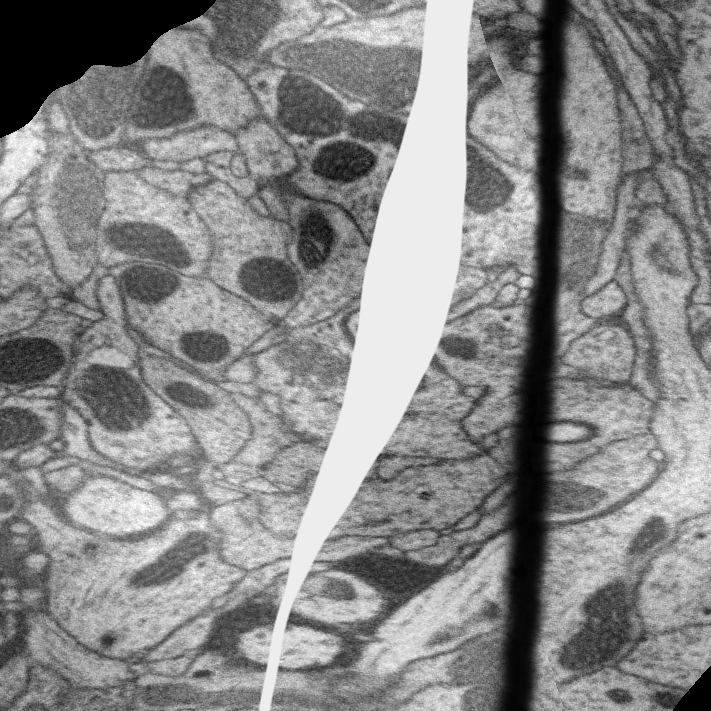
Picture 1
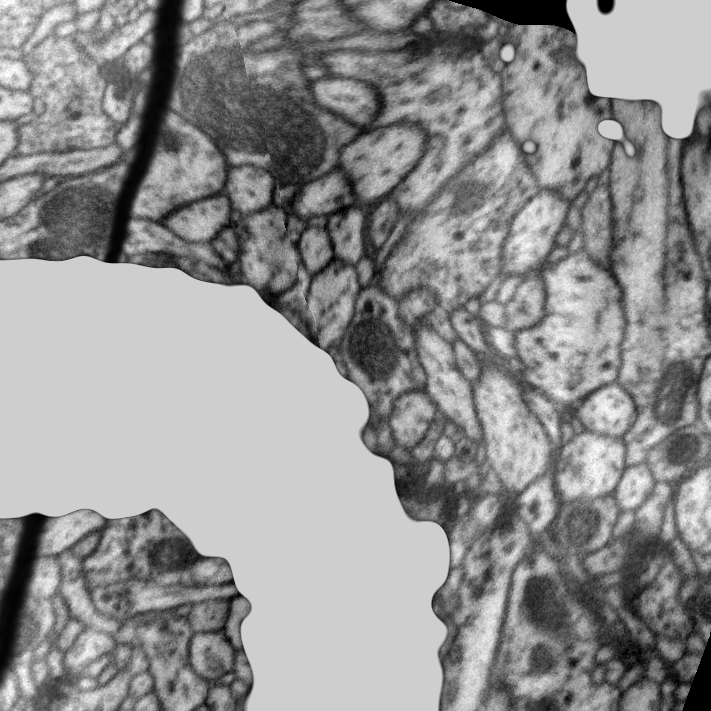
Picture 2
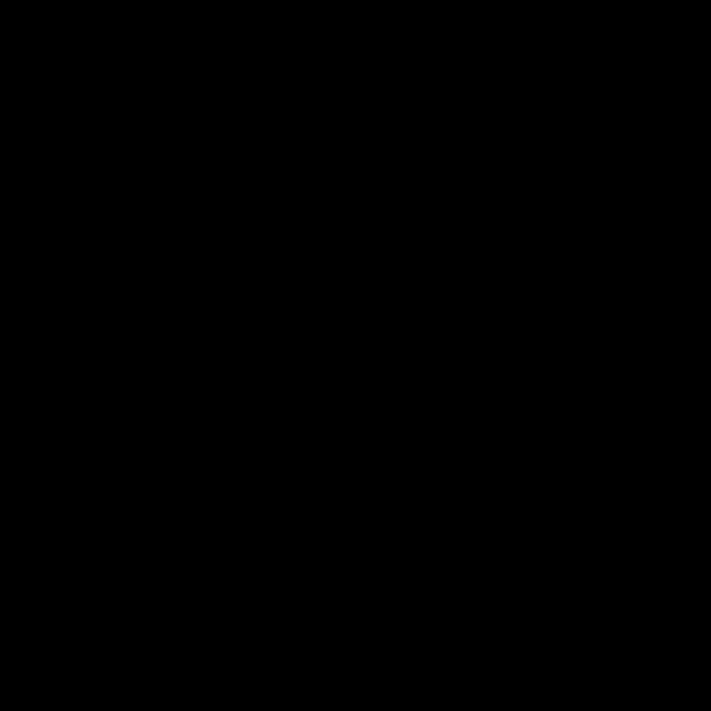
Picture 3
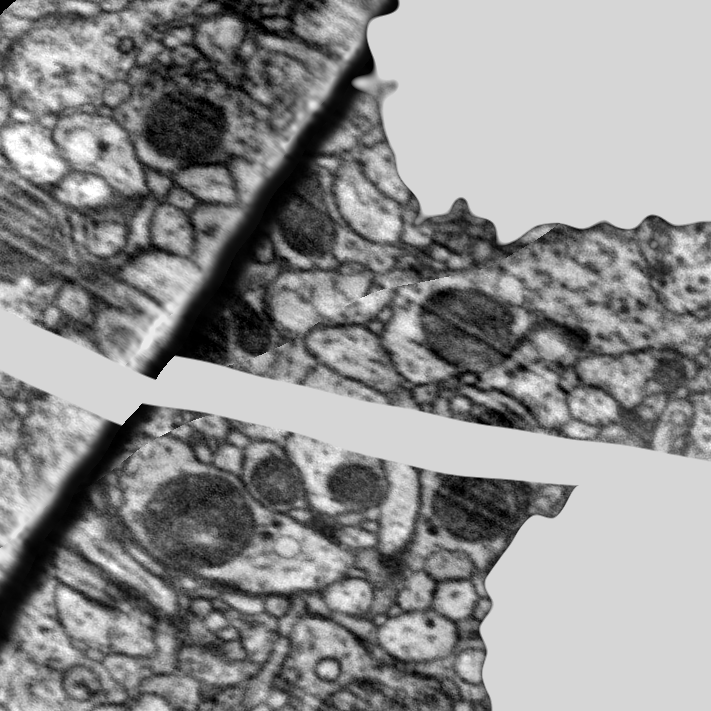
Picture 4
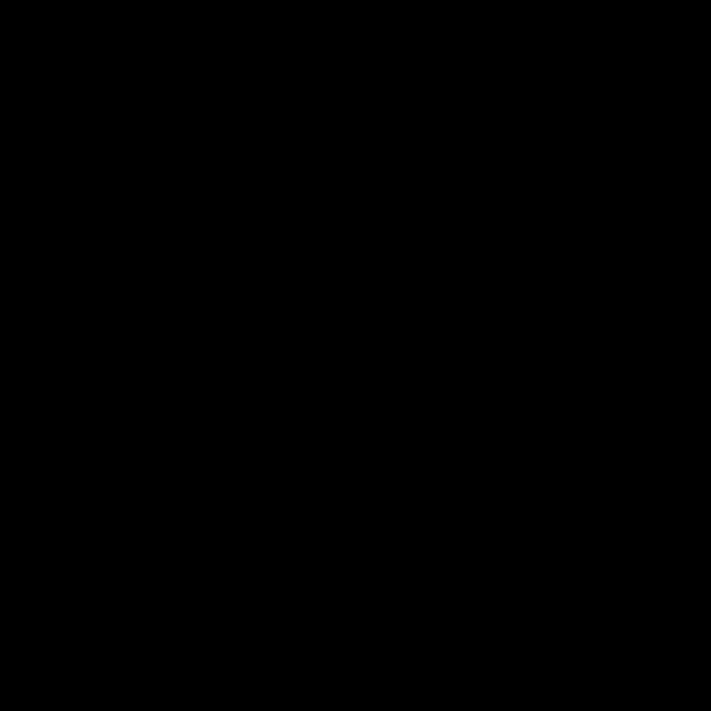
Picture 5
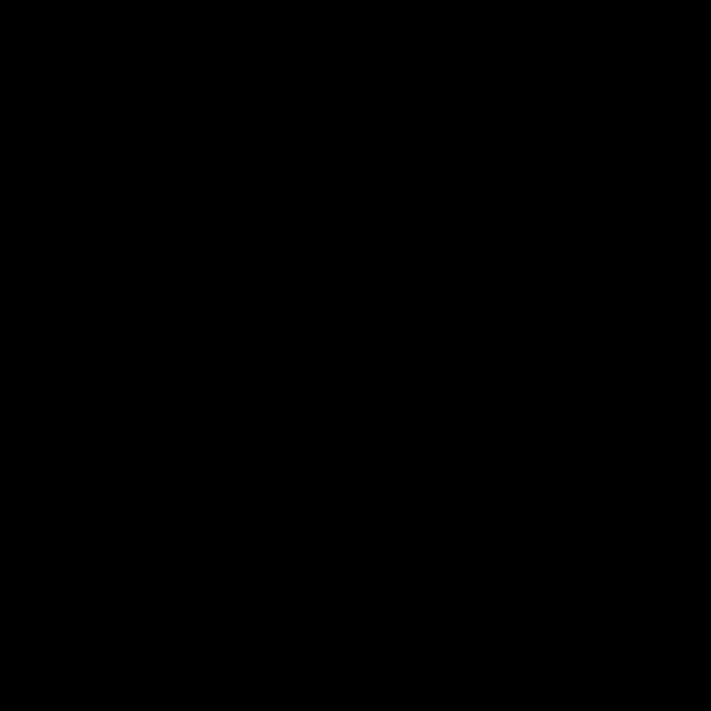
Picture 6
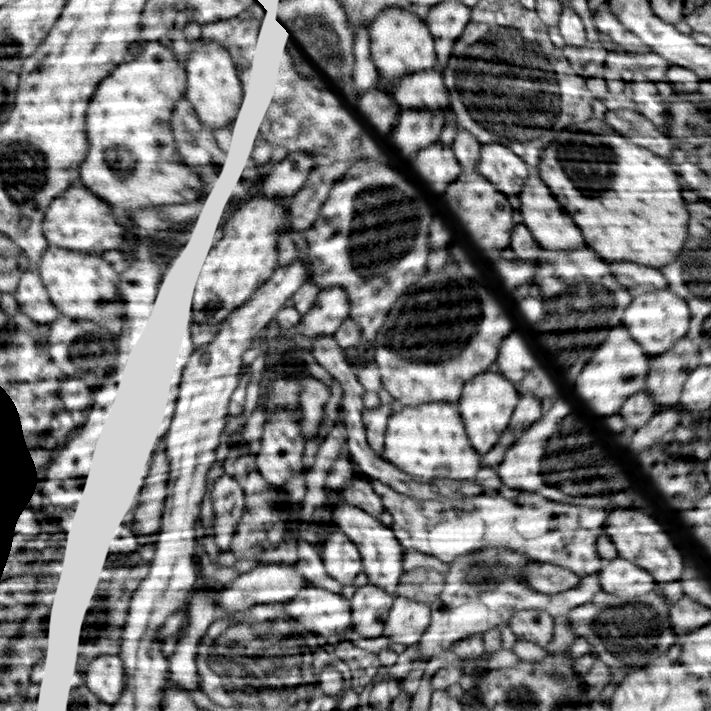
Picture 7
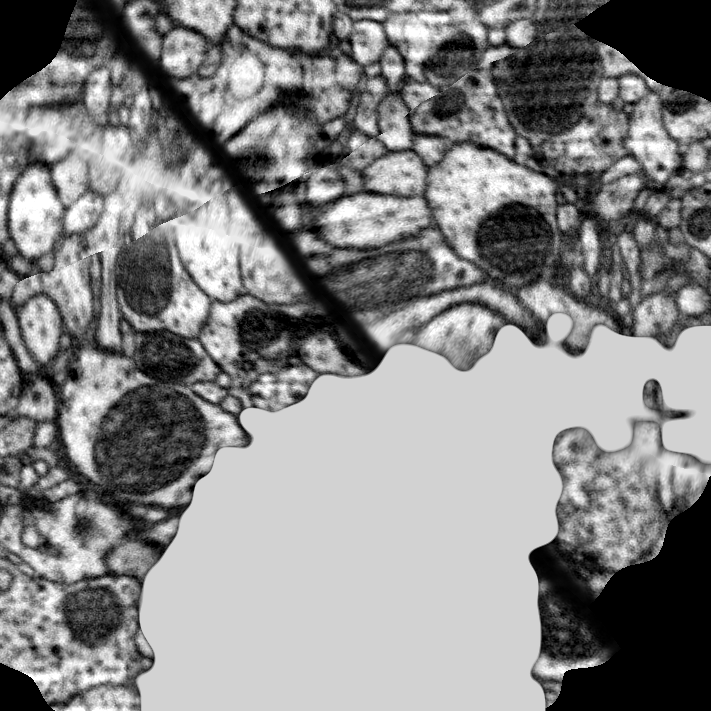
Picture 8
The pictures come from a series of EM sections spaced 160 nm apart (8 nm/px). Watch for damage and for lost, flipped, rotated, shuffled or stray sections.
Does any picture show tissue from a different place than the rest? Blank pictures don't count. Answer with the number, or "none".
1

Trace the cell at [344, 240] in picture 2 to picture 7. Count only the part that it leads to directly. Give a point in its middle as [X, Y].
[414, 131]

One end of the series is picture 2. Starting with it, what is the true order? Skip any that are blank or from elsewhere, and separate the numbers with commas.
2, 7, 4, 8

